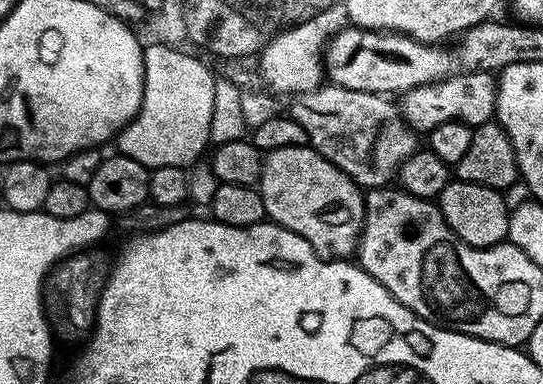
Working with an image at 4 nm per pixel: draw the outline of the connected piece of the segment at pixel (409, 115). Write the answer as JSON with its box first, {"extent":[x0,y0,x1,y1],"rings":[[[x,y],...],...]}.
{"extent":[402,72,496,134],"rings":[[[459,72],[444,80],[417,86],[402,93],[403,118],[419,134],[429,134],[437,126],[445,126],[445,122],[461,122],[472,126],[484,124],[495,115],[496,83],[496,77],[490,72]]]}

